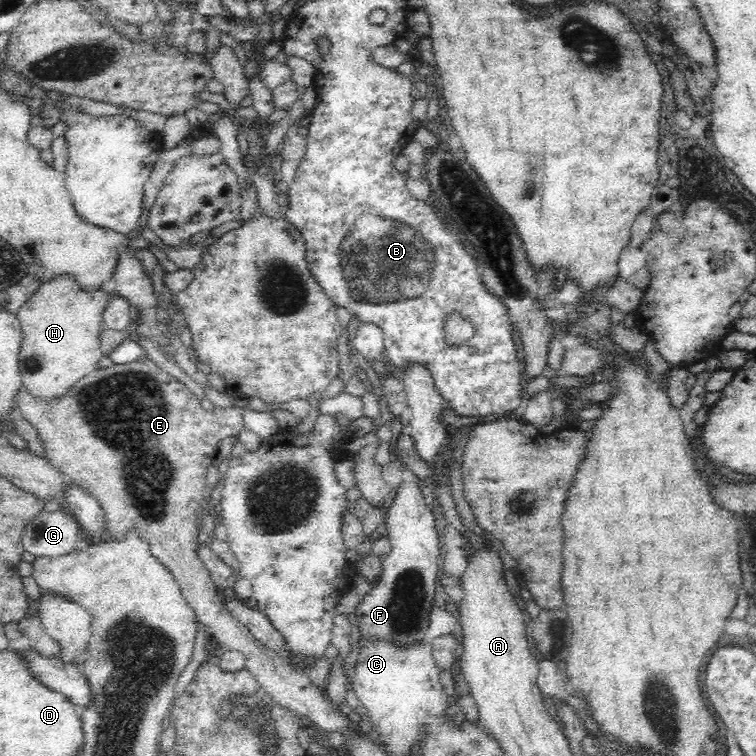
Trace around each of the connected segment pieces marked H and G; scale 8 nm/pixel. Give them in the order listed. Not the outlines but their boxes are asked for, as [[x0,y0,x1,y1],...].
[[17,273,109,402],[21,508,83,558]]

